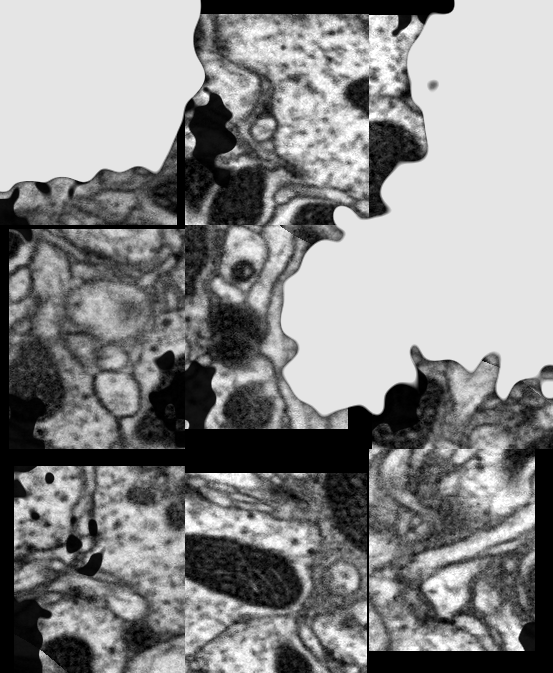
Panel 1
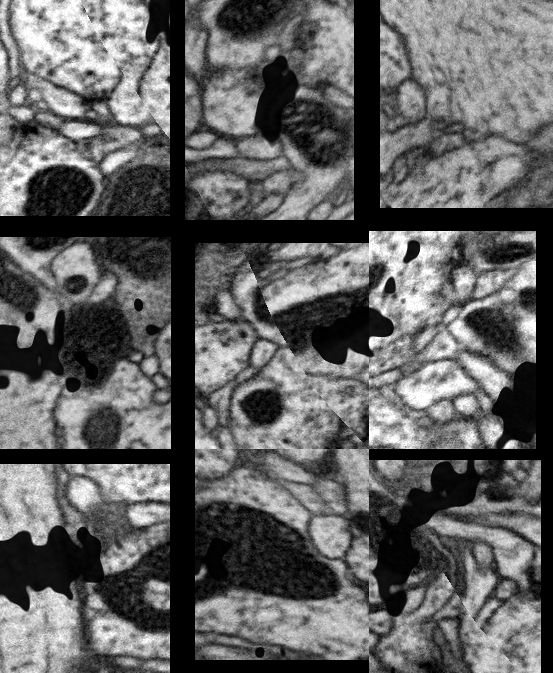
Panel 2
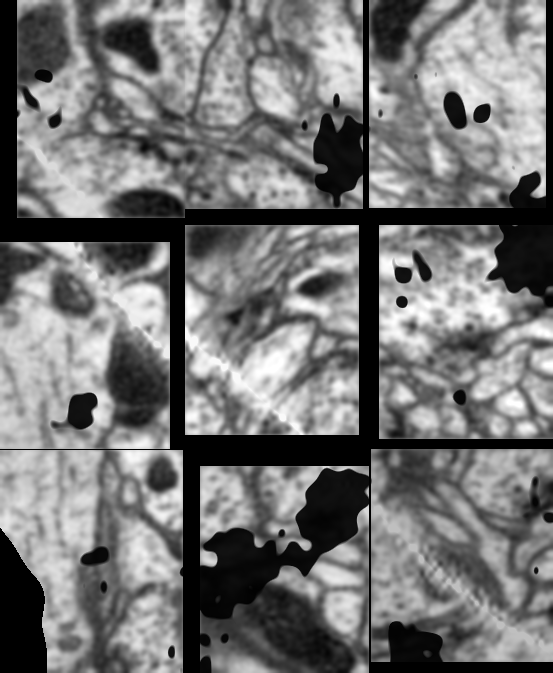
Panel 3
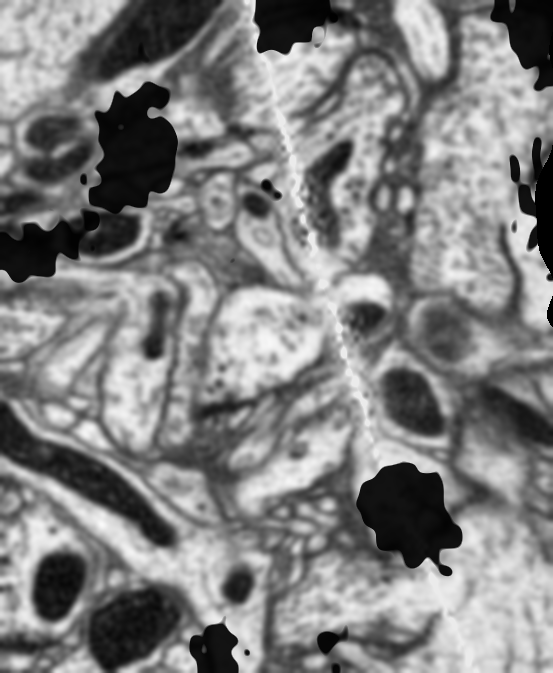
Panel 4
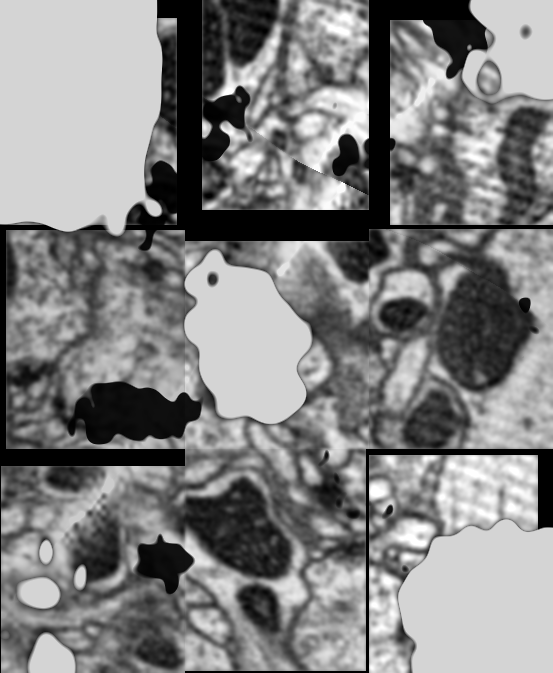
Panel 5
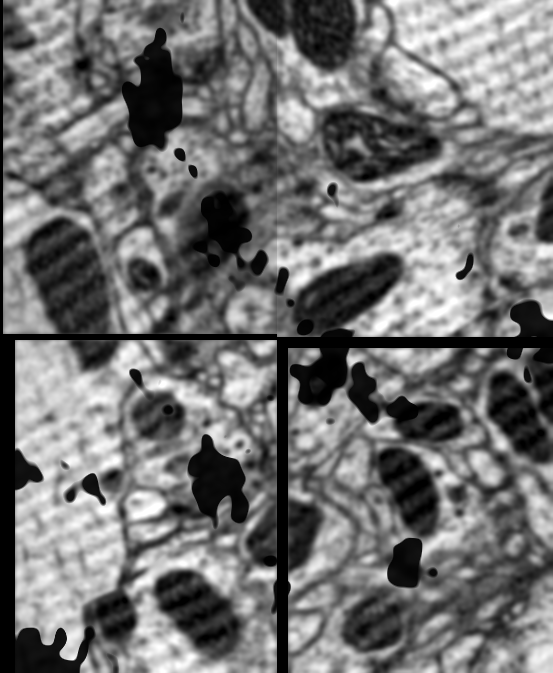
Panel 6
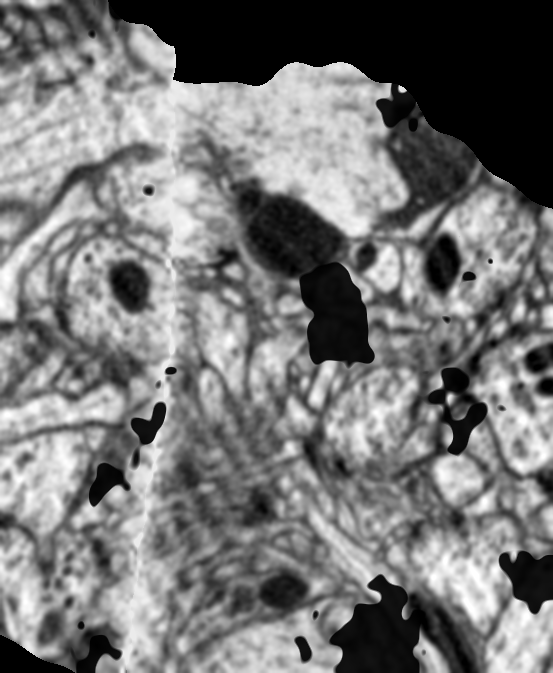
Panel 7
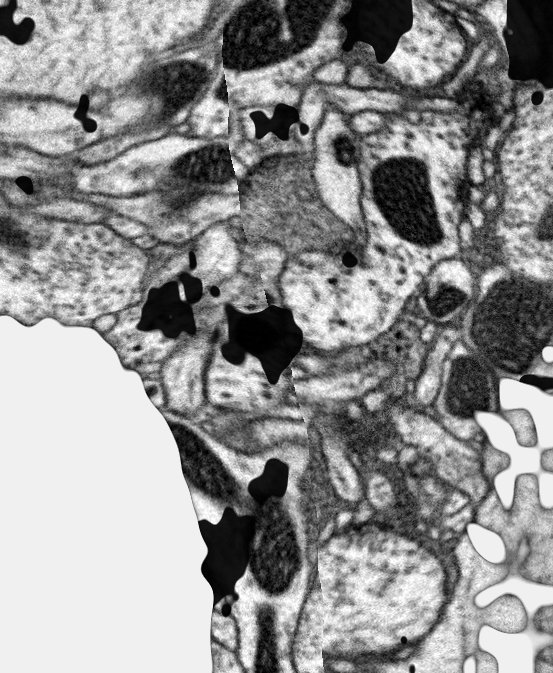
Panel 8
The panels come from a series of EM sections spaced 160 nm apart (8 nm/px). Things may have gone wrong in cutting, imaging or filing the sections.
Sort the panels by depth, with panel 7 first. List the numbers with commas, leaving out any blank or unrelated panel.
7, 3, 2, 1, 6, 5, 8, 4

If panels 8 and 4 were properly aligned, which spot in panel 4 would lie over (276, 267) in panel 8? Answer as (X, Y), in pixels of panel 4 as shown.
(216, 315)

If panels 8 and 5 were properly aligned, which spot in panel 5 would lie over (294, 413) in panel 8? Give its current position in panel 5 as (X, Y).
(237, 438)

